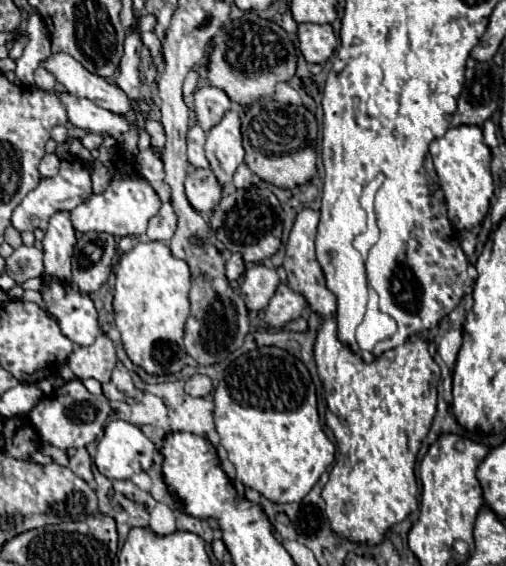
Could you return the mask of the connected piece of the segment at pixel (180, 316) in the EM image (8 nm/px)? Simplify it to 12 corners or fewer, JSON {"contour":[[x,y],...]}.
{"contour":[[137,243],[115,269],[115,327],[149,375],[185,367],[189,267]]}

